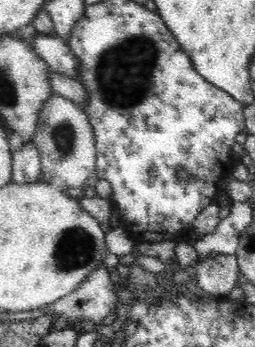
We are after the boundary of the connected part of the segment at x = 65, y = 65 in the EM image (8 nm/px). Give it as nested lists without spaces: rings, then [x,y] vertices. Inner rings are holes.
[[[37,32],[30,45],[45,61],[49,70],[78,80],[80,78],[78,77],[79,60],[65,40],[66,38],[61,38],[56,33],[41,34],[41,32]]]

